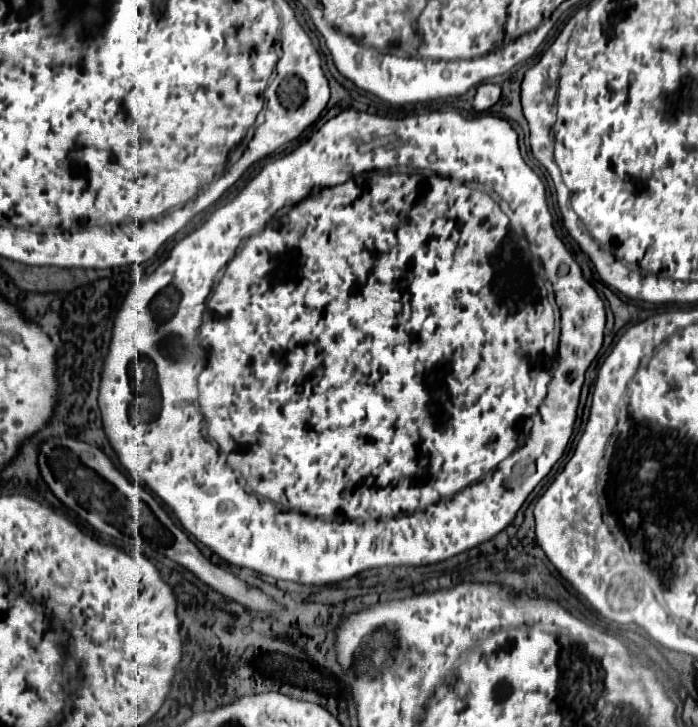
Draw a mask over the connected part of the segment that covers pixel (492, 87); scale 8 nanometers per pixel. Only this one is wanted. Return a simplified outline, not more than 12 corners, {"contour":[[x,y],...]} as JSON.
{"contour":[[481,84],[473,106],[487,110],[501,98],[501,86]]}

